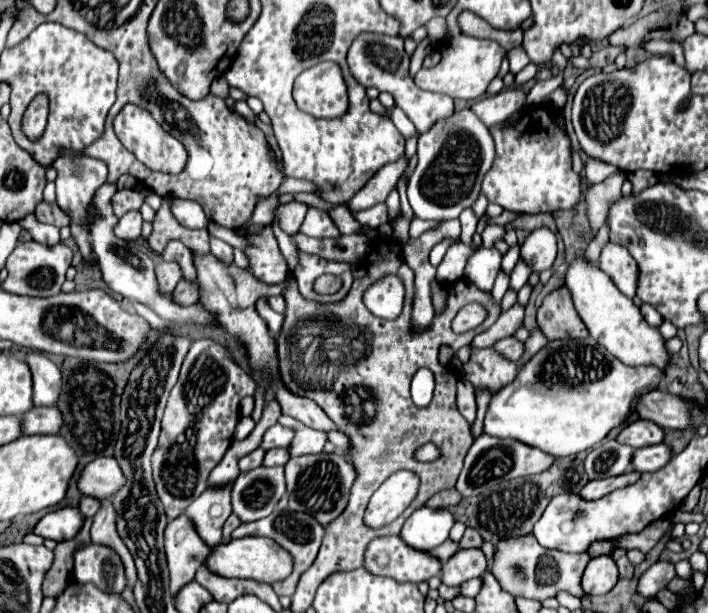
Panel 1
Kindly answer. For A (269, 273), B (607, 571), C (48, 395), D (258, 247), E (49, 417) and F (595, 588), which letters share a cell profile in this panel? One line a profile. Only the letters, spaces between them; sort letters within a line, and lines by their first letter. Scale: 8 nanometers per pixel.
A D
B F
C
E

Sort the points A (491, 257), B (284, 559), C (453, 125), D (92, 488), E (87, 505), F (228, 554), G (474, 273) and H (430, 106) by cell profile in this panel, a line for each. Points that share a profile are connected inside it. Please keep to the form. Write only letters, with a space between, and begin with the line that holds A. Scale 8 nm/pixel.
A G
B F
C
D
E
H

